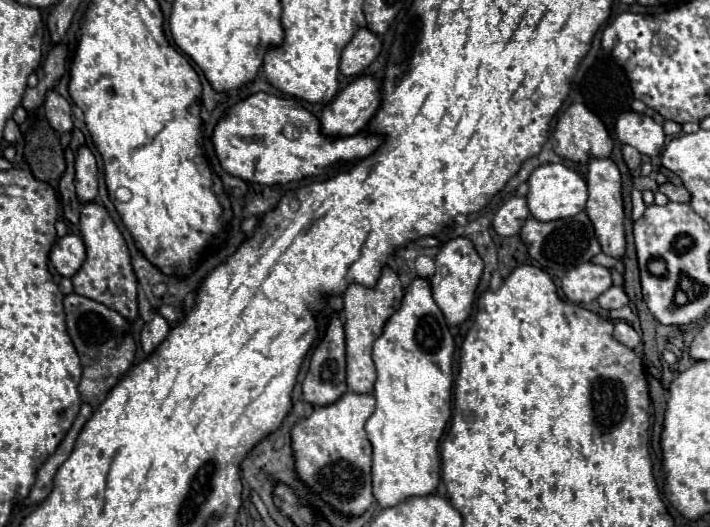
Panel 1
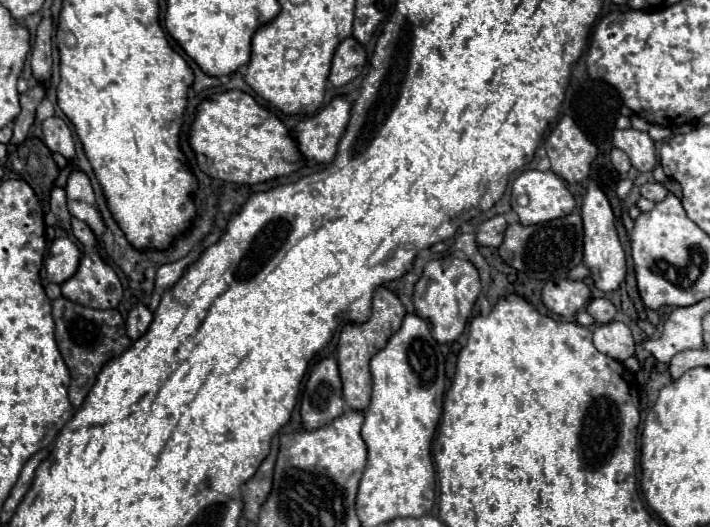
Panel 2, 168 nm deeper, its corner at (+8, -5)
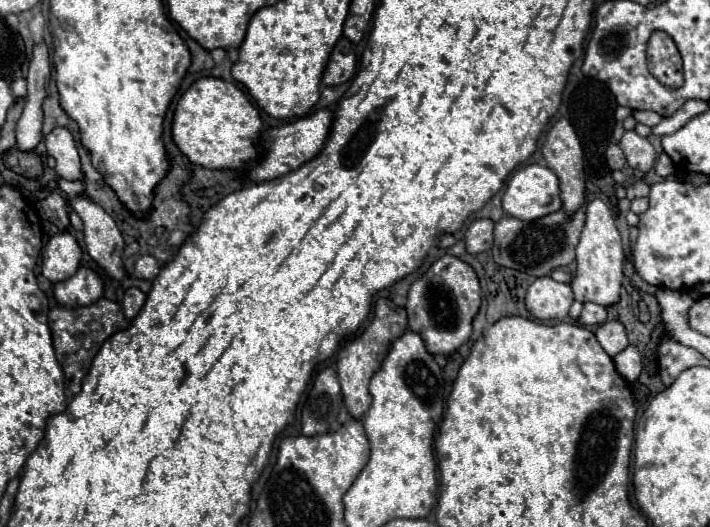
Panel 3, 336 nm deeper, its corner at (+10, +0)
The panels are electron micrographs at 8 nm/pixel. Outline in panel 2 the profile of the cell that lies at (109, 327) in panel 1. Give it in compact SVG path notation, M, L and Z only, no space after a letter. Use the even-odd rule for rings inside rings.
M64 297L54 299L52 301L52 317L56 323L56 341L58 341L58 349L70 369L70 385L68 385L68 397L70 403L80 409L84 405L86 395L90 393L90 389L96 383L98 373L102 371L102 367L112 361L114 357L122 355L130 345L130 337L126 335L126 327L124 327L124 319L116 309L108 309L108 311L100 311L100 309L92 309L92 307L84 307L78 303L72 303Z

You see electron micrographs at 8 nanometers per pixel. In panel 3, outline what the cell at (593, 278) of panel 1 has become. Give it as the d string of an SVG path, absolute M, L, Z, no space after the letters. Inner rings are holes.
M550 276L536 278L528 290L524 304L528 312L538 320L562 320L568 316L568 308L574 302L574 292L568 284L554 282Z

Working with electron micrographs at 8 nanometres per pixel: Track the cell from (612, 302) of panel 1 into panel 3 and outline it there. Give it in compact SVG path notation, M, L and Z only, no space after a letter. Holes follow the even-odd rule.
M586 302L578 322L582 326L600 326L600 324L606 322L606 308L598 306L598 304L592 304L592 302Z

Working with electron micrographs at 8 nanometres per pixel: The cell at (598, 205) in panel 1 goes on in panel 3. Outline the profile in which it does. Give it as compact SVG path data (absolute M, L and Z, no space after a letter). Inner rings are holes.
M598 198L592 200L586 208L586 224L580 234L580 242L576 246L576 262L578 270L572 280L572 290L578 302L594 302L600 306L612 306L620 302L620 290L624 280L622 274L624 246L610 206Z

